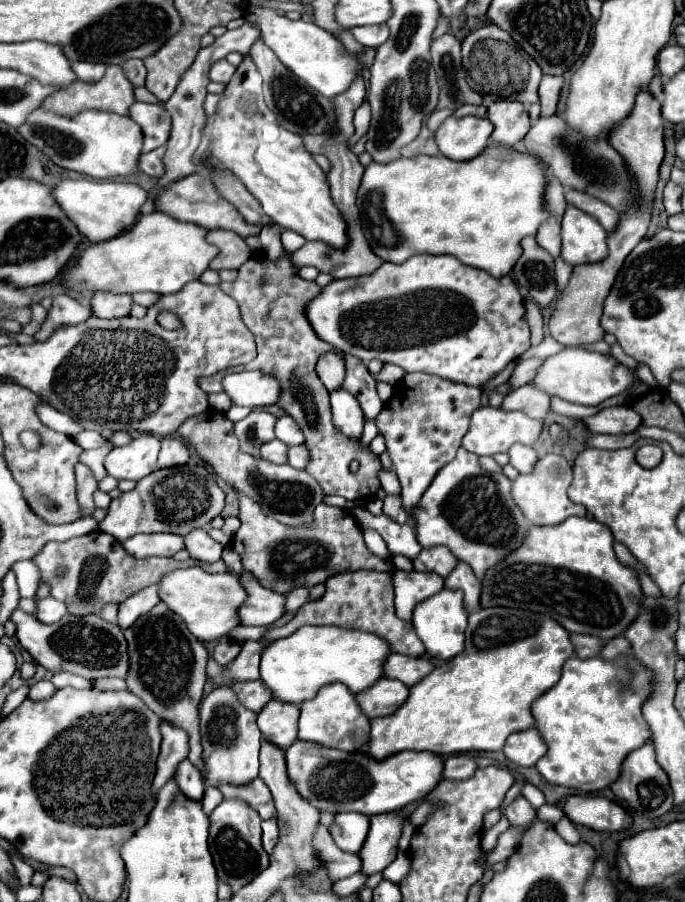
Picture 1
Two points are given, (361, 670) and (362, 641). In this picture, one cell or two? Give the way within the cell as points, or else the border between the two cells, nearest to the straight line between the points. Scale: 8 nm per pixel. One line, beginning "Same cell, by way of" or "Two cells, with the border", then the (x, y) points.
Same cell, by way of (361, 656)

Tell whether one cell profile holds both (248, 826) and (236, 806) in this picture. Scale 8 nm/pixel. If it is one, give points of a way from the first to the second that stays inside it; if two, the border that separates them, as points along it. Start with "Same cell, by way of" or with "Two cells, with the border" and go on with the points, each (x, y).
Same cell, by way of (243, 817)

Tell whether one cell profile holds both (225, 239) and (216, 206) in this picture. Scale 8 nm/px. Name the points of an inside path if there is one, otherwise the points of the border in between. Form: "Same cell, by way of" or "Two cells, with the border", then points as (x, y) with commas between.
Two cells, with the border (210, 231), (216, 229), (232, 230), (233, 232), (236, 232), (237, 234), (239, 234), (239, 236), (242, 236), (245, 239)

